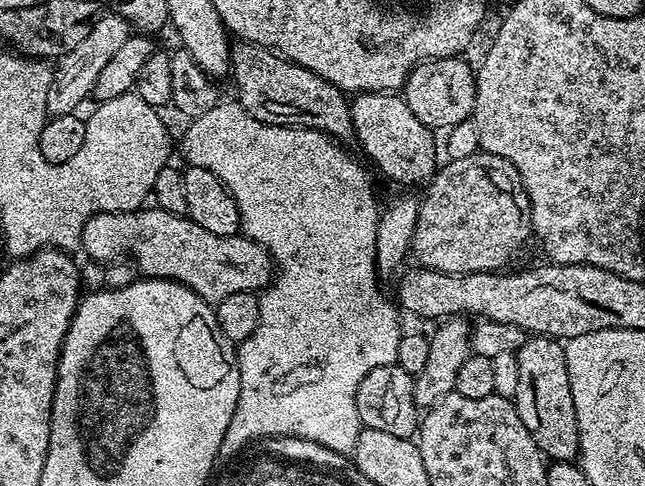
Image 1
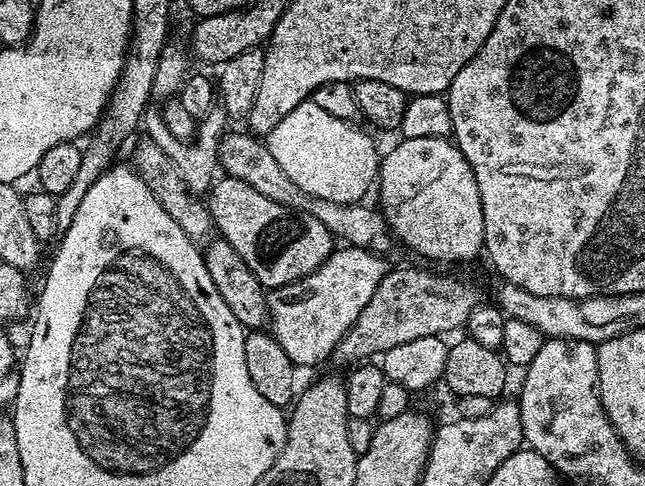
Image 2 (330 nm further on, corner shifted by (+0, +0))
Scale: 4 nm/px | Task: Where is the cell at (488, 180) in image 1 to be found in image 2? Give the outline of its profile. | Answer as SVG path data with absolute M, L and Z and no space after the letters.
M393 267L378 282L366 310L358 314L354 326L336 343L331 359L352 366L394 350L394 346L414 342L414 338L443 337L444 332L463 329L477 306L476 292L468 284L452 284L450 277L435 276L424 268Z

